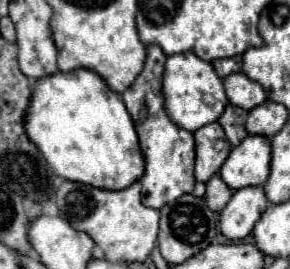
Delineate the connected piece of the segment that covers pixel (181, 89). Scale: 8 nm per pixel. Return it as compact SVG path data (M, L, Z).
M179 53L167 57L163 73L163 93L165 93L165 109L171 121L187 131L197 131L199 127L217 121L225 105L229 103L223 89L223 81L217 77L213 65L201 61L195 53Z

